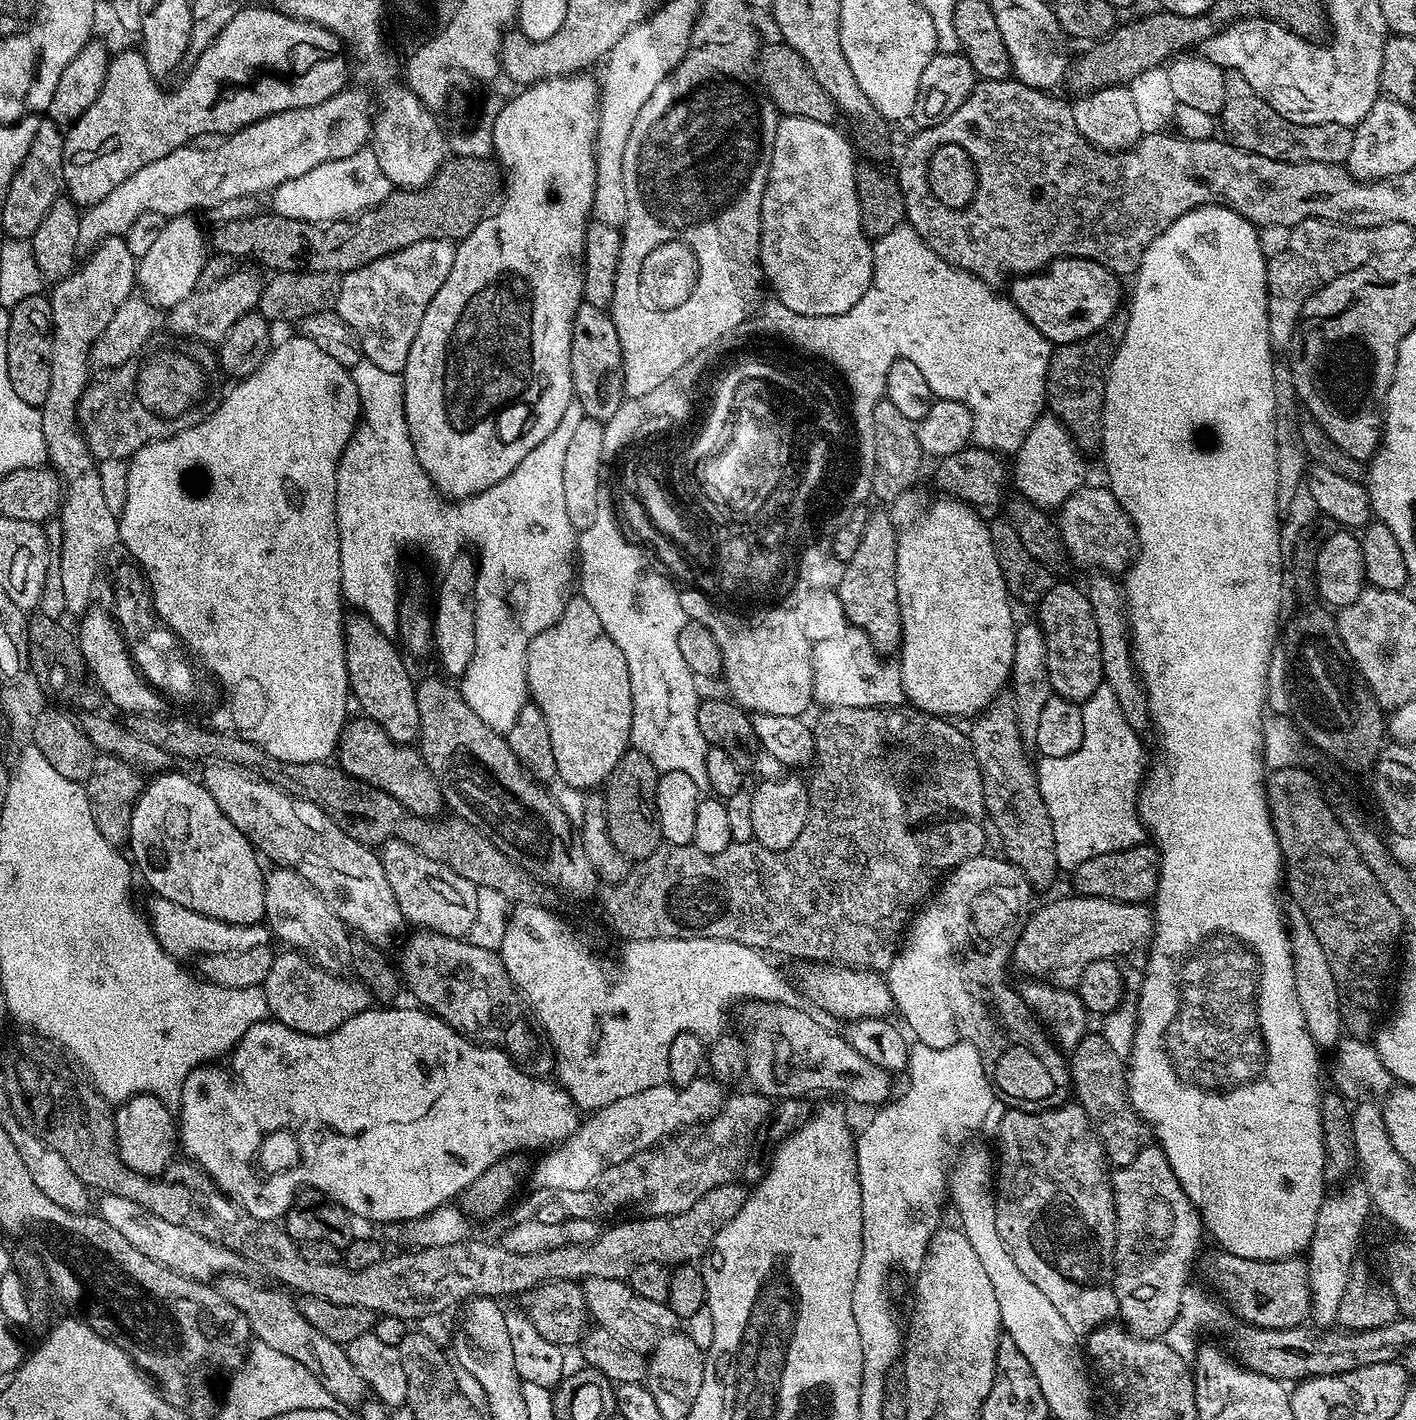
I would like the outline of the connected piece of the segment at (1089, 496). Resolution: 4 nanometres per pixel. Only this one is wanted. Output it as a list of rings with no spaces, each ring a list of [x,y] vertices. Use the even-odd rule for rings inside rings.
[[[1086,484],[1060,506],[1058,515],[1058,531],[1073,565],[1109,574],[1129,567],[1138,546],[1136,528],[1110,488]]]

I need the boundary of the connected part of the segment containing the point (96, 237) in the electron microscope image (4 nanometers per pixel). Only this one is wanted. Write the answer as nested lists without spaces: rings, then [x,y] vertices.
[[[345,90],[334,94],[327,104],[319,104],[317,108],[306,106],[262,118],[238,132],[225,135],[222,140],[224,144],[216,144],[213,148],[185,146],[174,150],[166,154],[166,158],[158,158],[158,162],[142,166],[142,170],[134,170],[134,174],[130,174],[126,182],[118,182],[118,186],[114,186],[114,190],[110,190],[110,194],[106,194],[102,202],[87,205],[80,212],[77,249],[91,250],[110,236],[123,237],[135,219],[147,211],[169,218],[195,213],[195,208],[216,210],[221,204],[228,204],[231,200],[244,200],[248,196],[258,195],[259,192],[271,194],[278,186],[282,186],[282,182],[302,178],[306,170],[312,170],[322,162],[332,162],[361,151],[369,143],[373,123],[370,112],[368,116],[367,94]]]

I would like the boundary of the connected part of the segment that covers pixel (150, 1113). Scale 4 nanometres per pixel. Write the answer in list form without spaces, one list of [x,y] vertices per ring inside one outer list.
[[[147,1094],[131,1096],[115,1109],[116,1149],[130,1170],[141,1176],[159,1176],[173,1163],[172,1151],[178,1148],[178,1124],[172,1121],[172,1116],[164,1103]]]

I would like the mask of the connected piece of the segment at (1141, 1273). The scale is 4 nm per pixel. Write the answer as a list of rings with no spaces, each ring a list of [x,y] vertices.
[[[1144,1146],[1128,1167],[1117,1167],[1111,1173],[1112,1193],[1116,1203],[1116,1306],[1119,1319],[1133,1336],[1147,1340],[1163,1337],[1178,1315],[1182,1290],[1190,1282],[1188,1271],[1200,1248],[1202,1225],[1200,1212],[1190,1202],[1178,1182],[1166,1154],[1158,1146]]]

